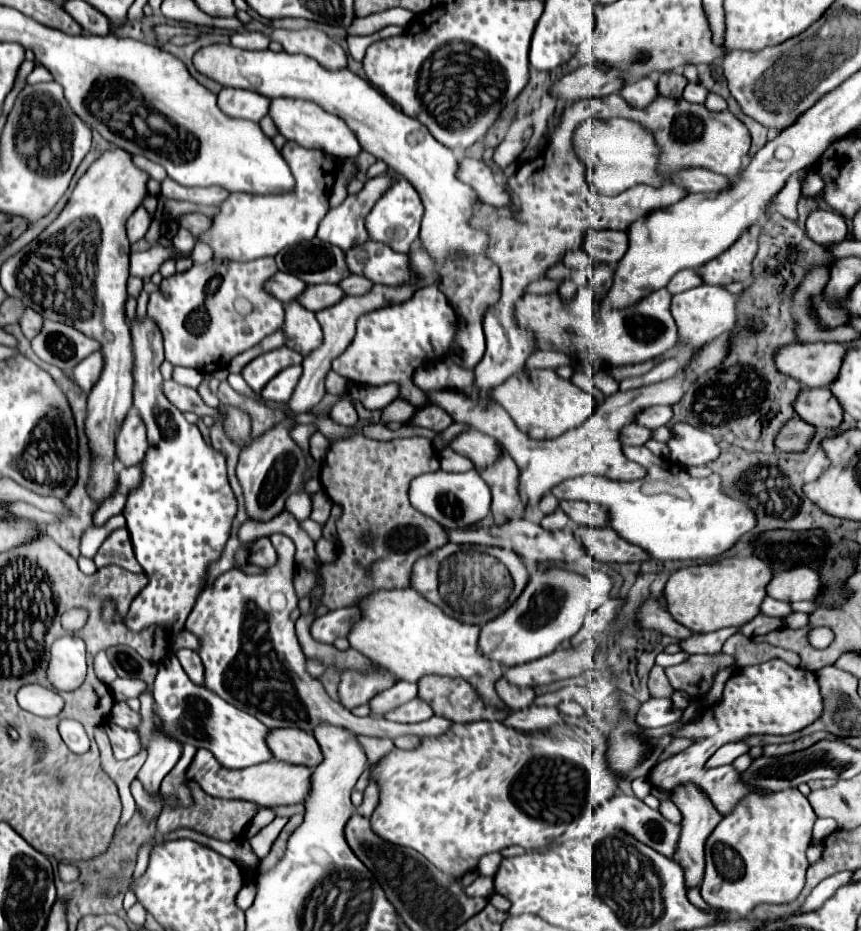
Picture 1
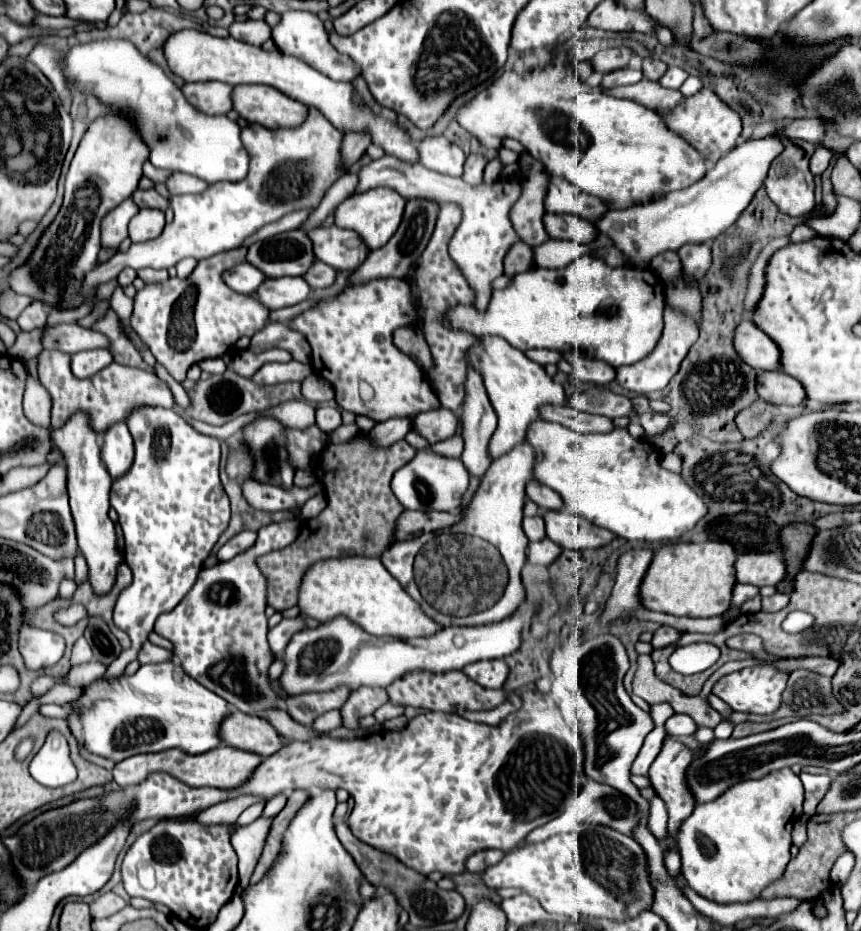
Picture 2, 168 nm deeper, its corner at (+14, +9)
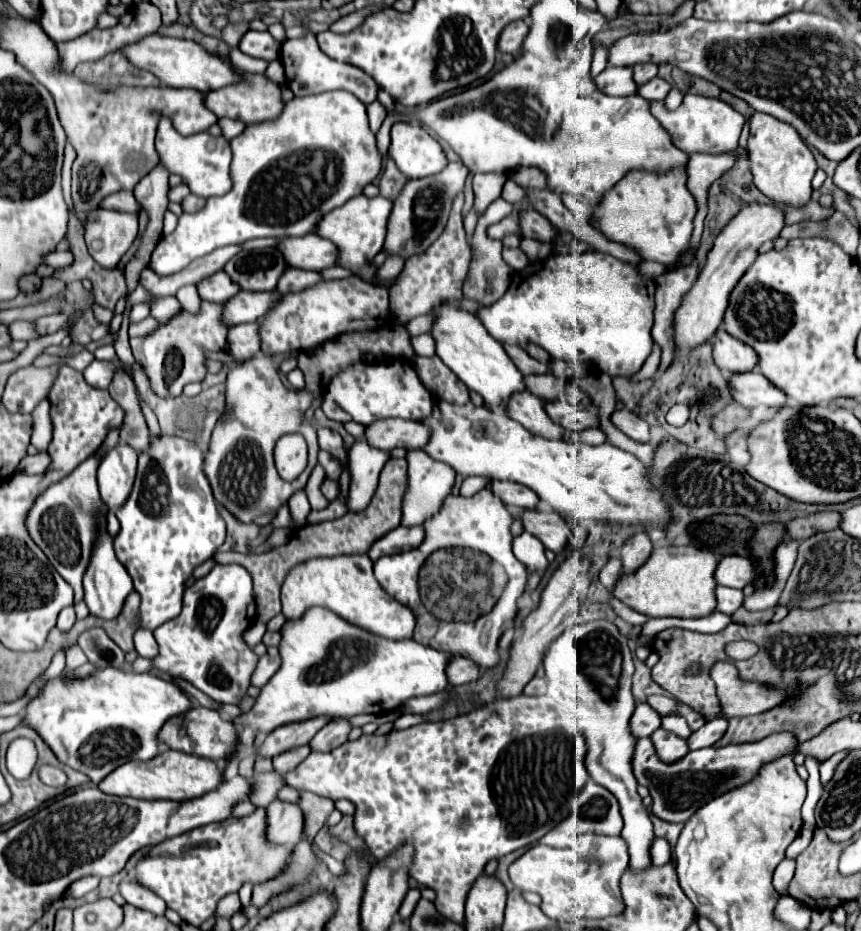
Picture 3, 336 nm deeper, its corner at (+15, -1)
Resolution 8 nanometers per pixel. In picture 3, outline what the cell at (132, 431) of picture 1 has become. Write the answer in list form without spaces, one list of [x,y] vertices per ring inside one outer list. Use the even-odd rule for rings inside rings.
[[[124,444],[112,448],[98,468],[98,488],[108,510],[120,508],[132,492],[138,454]]]

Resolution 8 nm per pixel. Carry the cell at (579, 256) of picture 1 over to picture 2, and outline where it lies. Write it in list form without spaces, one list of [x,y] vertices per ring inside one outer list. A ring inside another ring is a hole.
[[[529,154],[519,160],[523,168],[523,196],[515,202],[511,210],[511,222],[519,234],[519,238],[529,246],[539,246],[549,240],[547,230],[543,226],[543,196],[547,186],[547,170],[541,162],[533,160]]]

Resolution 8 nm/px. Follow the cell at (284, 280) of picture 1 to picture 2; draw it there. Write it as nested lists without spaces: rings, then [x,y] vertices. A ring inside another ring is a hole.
[[[237,264],[237,268],[231,268],[225,272],[225,284],[229,284],[235,292],[241,294],[255,294],[257,288],[267,280],[267,276],[255,268],[253,264]]]

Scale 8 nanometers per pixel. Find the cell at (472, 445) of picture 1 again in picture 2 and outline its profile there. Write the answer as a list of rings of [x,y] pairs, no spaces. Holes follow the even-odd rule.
[[[437,408],[437,410],[421,412],[421,414],[417,414],[415,430],[421,436],[425,436],[429,440],[429,444],[435,444],[435,442],[447,440],[453,434],[457,434],[459,418],[457,418],[455,412],[451,412],[447,408]]]

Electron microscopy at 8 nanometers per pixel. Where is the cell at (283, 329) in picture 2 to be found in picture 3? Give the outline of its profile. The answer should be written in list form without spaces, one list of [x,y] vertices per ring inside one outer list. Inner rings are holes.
[[[260,354],[230,368],[226,380],[226,412],[212,432],[210,448],[204,458],[204,474],[210,482],[214,500],[244,524],[254,524],[258,516],[278,512],[278,508],[284,506],[294,492],[306,486],[308,476],[316,466],[316,454],[320,450],[316,428],[310,420],[306,420],[304,412],[321,392],[290,390],[282,384],[278,376],[278,364],[288,356],[292,354],[276,358]],[[288,432],[298,432],[308,442],[308,466],[292,482],[286,482],[278,476],[272,458],[276,440]]]

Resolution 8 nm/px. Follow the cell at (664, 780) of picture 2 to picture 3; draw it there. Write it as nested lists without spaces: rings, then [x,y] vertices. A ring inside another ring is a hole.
[[[658,728],[650,734],[650,740],[654,742],[654,748],[656,748],[656,754],[660,756],[662,762],[674,762],[676,758],[682,758],[686,752],[688,752],[688,744],[686,740],[682,740],[680,736],[664,730],[664,728]]]

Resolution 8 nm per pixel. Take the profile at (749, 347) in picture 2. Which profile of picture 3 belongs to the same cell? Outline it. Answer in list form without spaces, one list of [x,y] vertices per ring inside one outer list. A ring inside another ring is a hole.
[[[718,328],[712,340],[712,360],[722,372],[748,372],[756,368],[756,352],[744,342],[736,342],[724,328]]]

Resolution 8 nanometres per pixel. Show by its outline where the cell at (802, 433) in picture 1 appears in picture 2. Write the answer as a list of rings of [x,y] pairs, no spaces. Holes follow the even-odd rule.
[[[759,400],[757,404],[745,408],[735,422],[745,438],[757,438],[771,424],[773,416],[775,416],[775,406],[765,400]]]

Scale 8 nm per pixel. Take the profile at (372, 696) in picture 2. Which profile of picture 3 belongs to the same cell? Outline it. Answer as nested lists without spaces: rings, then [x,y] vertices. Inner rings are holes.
[[[338,720],[338,722],[330,722],[326,724],[320,734],[316,734],[308,746],[312,752],[328,752],[334,750],[336,746],[344,744],[348,740],[348,732],[350,732],[350,724],[346,720]]]

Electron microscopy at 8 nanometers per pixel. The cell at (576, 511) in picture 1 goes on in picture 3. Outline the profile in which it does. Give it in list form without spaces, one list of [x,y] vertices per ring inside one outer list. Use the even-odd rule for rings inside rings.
[[[490,480],[488,488],[492,494],[496,494],[506,506],[516,506],[516,508],[534,508],[538,504],[538,498],[532,490],[528,490],[522,484],[516,482],[502,482],[502,480]]]

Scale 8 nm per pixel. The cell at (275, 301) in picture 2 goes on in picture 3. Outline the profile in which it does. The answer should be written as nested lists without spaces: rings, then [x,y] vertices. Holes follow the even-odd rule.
[[[240,290],[234,298],[224,302],[224,312],[222,312],[222,322],[226,326],[238,326],[244,322],[258,322],[270,308],[272,304],[280,298],[278,292],[272,294],[252,294],[246,290]]]

